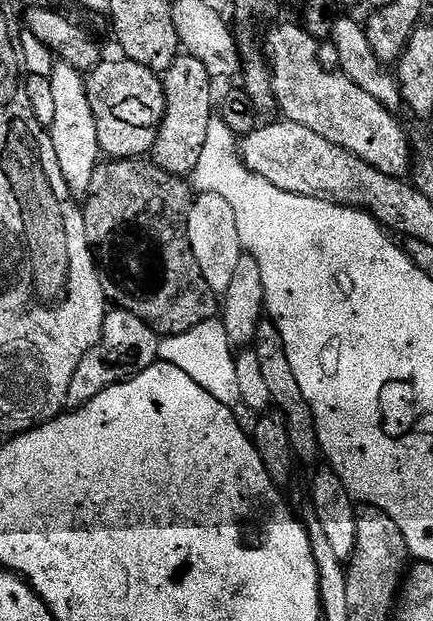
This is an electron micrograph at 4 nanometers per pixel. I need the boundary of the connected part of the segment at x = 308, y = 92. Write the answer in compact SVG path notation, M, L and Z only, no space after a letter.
M295 23L272 28L264 42L264 51L274 78L277 110L282 110L289 122L308 125L312 133L320 133L320 137L350 151L380 173L393 179L403 178L411 166L412 154L410 139L398 124L398 117L380 105L372 93L364 93L364 89L360 89L360 85L342 74L341 70L329 71L318 60L319 40L313 39L305 26Z

